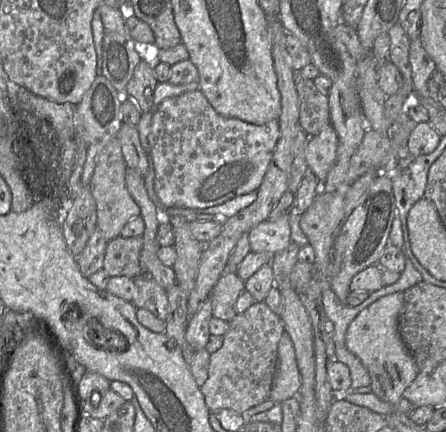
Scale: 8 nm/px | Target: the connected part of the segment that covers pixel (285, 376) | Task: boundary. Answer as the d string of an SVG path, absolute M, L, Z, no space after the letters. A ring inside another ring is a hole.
M283 333L278 344L278 360L272 382L270 400L275 404L294 398L301 387L295 349L290 336Z

